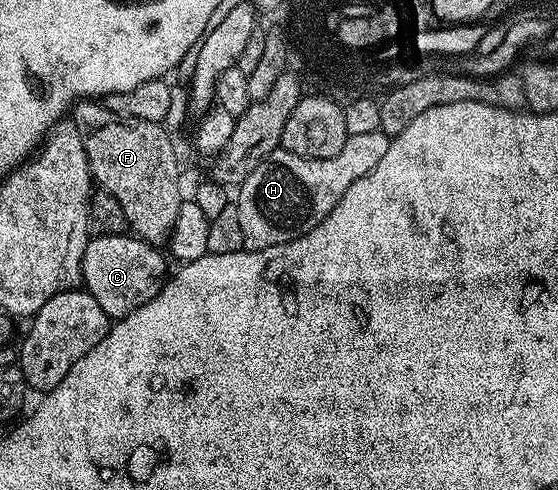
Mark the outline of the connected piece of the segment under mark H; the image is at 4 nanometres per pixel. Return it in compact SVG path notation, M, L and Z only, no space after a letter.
M380 129L367 135L349 135L339 155L331 159L303 159L278 148L266 157L240 182L241 190L235 193L245 249L266 249L307 235L343 199L347 187L355 179L363 179L387 155L390 138Z

